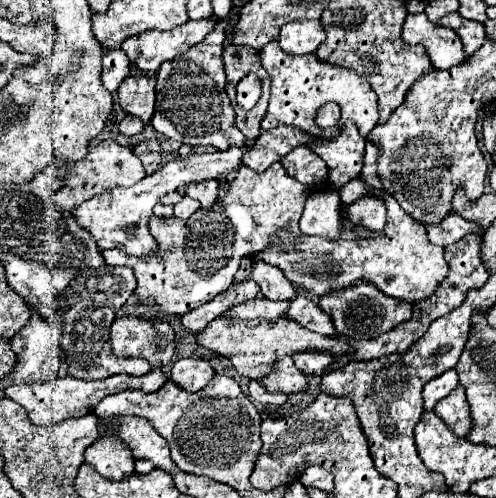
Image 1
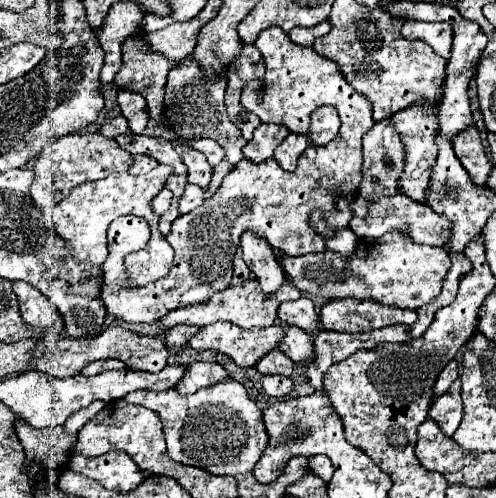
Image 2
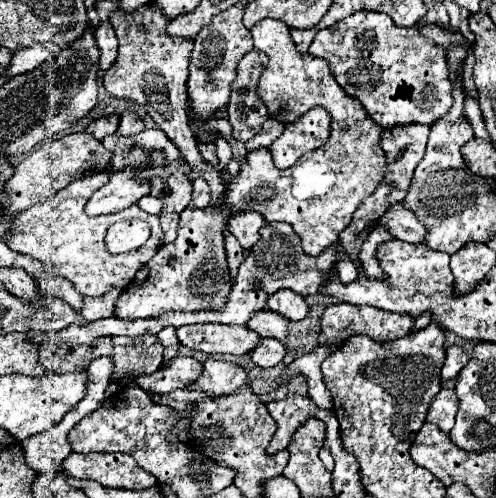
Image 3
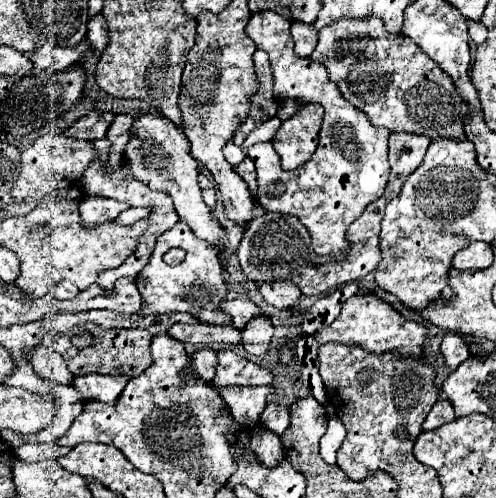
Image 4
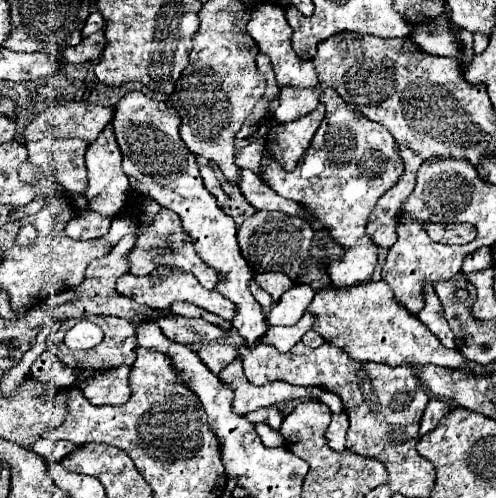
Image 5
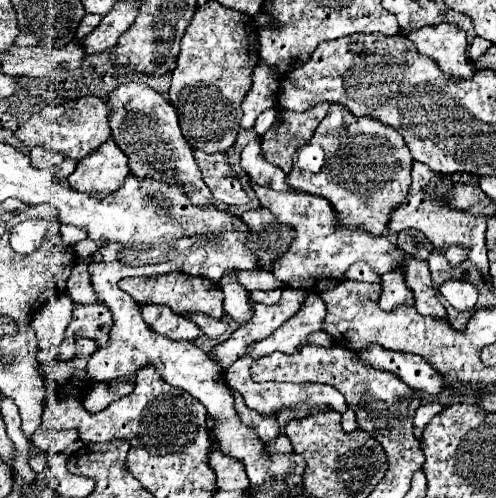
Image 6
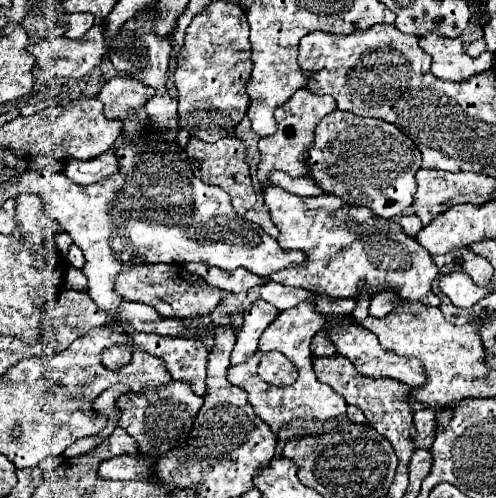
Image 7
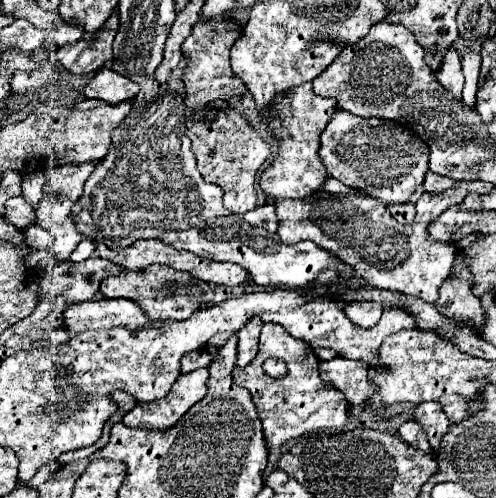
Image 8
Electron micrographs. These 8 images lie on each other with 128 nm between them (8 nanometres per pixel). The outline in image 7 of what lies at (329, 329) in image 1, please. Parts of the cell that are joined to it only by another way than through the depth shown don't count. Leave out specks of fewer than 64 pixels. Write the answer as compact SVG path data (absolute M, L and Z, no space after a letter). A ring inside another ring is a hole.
M184 264L184 268L188 272L198 274L200 278L204 278L210 286L216 286L220 290L226 292L244 292L250 290L254 286L262 286L266 280L260 280L260 276L244 270L244 268L236 268L230 272L224 272L220 268L212 268L208 264Z

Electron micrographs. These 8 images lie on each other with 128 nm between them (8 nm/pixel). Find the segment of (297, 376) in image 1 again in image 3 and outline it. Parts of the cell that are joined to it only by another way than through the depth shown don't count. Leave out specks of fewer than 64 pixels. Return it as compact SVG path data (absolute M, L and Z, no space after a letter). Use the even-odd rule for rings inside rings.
M262 338L256 350L250 354L252 362L260 368L272 368L286 356L286 346L274 338Z

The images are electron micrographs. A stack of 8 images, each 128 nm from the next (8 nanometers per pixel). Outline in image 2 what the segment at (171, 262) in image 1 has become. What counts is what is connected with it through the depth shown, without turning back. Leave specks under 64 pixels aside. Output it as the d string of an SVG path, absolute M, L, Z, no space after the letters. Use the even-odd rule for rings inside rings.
M276 26L260 32L254 46L264 58L266 78L262 102L256 102L252 112L264 124L274 122L286 126L294 134L306 134L310 128L308 114L316 110L316 104L330 104L338 110L342 120L338 136L326 146L310 144L300 156L298 168L294 172L268 168L268 164L238 162L234 170L222 180L222 186L214 196L206 198L200 208L178 216L172 222L172 230L166 240L176 252L174 264L164 278L152 284L122 286L122 274L125 273L123 258L122 262L116 262L109 244L109 254L102 265L106 286L102 286L100 297L110 316L128 324L156 322L176 308L200 304L212 294L228 288L232 280L232 260L244 232L256 234L278 252L302 256L308 252L322 252L326 248L324 238L316 236L316 232L312 232L308 226L308 214L314 208L324 212L328 226L348 228L352 218L350 202L356 198L358 184L362 180L362 136L374 124L370 100L344 82L336 62L322 58L312 48L302 48L288 42L286 32ZM264 96L306 96L306 100L264 100Z

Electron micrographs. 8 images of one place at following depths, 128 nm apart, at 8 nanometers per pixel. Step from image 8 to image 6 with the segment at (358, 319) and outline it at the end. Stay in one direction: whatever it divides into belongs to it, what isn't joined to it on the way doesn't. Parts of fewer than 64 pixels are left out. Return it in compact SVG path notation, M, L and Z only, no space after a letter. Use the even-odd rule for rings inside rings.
M394 268L392 272L382 274L382 286L384 286L384 292L380 296L382 310L392 310L400 304L414 306L414 296L410 288L404 284L404 268Z

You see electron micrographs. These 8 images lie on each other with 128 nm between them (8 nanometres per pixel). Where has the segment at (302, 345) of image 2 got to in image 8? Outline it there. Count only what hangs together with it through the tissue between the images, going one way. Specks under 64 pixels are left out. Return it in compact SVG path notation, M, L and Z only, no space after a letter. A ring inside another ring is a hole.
M152 264L144 270L124 270L119 276L108 276L100 284L100 292L106 298L130 298L152 320L186 320L196 310L208 306L214 298L214 288L206 282L194 280L188 272L178 272L172 266Z

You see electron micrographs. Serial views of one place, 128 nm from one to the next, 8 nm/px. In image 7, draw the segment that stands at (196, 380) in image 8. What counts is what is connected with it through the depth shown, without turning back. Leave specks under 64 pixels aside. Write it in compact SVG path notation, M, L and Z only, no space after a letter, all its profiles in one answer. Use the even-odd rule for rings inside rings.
M168 382L164 384L164 388L148 388L148 392L142 394L128 392L120 396L116 404L120 410L118 426L124 428L138 442L138 456L124 456L102 462L100 476L104 480L142 480L142 482L156 480L154 474L156 460L162 454L170 452L172 448L186 444L196 414L202 408L202 402L204 398L196 396L184 382Z

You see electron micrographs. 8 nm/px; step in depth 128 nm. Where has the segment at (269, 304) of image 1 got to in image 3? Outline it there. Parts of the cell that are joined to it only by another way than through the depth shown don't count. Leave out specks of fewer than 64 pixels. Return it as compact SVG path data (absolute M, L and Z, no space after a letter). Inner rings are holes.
M274 222L274 224L266 224L260 230L262 238L258 240L256 248L250 250L250 254L246 256L246 260L242 262L238 276L234 280L232 292L228 294L226 302L222 308L218 310L200 310L200 312L164 312L158 318L148 318L148 320L120 320L120 318L102 318L96 322L90 322L88 326L78 326L78 342L74 344L88 344L90 340L96 340L100 336L114 336L114 334L122 334L122 336L144 336L144 334L158 334L162 328L166 326L186 326L186 324L198 324L198 322L224 322L224 324L238 324L238 326L246 326L248 320L252 318L254 312L266 310L268 308L268 296L272 296L274 292L282 290L282 288L290 288L292 292L300 294L300 296L310 296L316 294L318 288L322 286L324 280L328 280L334 270L336 270L336 246L326 248L326 252L318 258L308 256L302 252L300 246L300 238L298 234L284 222Z

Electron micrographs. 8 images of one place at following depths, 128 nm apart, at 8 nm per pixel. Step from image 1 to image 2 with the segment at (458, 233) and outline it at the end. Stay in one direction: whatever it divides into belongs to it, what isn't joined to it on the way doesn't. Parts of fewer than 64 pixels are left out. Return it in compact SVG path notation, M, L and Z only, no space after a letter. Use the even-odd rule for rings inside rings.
M402 194L388 196L384 200L376 200L372 204L368 204L362 196L356 196L354 202L352 202L350 228L358 238L380 238L382 234L386 234L390 230L408 230L410 238L416 244L444 246L448 242L452 222L448 218L432 212L432 208L428 208L424 204L418 204L418 202L414 202L414 200L410 200L408 196L402 196Z

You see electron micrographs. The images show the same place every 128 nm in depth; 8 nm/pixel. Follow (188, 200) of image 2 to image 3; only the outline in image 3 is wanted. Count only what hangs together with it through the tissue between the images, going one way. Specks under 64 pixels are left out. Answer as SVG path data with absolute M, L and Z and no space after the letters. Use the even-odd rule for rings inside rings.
M204 178L192 180L192 206L194 208L208 208L210 206L210 188Z

